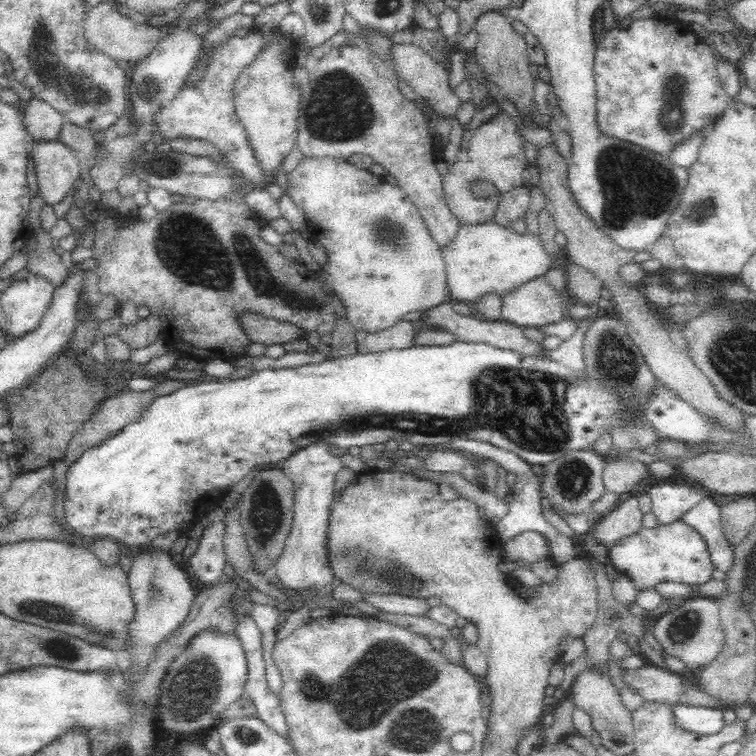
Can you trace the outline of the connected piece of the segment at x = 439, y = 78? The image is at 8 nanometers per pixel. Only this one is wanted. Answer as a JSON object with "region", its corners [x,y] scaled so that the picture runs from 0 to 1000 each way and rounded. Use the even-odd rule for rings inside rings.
{"region":[[[546,58],[524,60],[522,71],[525,85],[521,93],[525,101],[534,102],[542,110],[550,124],[554,124],[556,130],[566,136],[579,156],[585,156],[587,161],[601,161],[603,148],[612,135],[601,120],[602,116],[598,116],[587,87],[579,85],[574,77],[563,73],[563,67]]]}

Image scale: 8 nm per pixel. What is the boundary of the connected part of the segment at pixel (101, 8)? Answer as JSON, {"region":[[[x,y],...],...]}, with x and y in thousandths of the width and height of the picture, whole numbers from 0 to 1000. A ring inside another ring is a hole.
{"region":[[[135,3],[114,16],[110,32],[110,49],[116,56],[116,62],[130,66],[140,74],[156,77],[157,82],[183,82],[196,74],[214,44],[216,37],[196,34],[190,29],[184,32],[180,26],[156,17],[155,8]]]}

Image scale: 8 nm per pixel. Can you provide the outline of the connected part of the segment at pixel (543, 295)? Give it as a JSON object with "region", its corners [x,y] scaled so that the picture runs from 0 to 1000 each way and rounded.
{"region":[[[720,365],[679,378],[663,389],[659,423],[692,433],[714,433],[746,418],[737,385]]]}

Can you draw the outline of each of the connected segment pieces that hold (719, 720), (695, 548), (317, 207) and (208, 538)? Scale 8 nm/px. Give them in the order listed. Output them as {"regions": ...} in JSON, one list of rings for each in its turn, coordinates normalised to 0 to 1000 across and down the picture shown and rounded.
{"regions":[[[[896,931],[894,948],[902,962],[931,974],[955,968],[960,960],[954,935],[902,934]]],[[[903,688],[881,697],[844,701],[837,709],[806,726],[806,738],[832,765],[840,778],[841,791],[844,784],[862,780],[869,770],[877,767],[929,775],[942,767],[947,757],[937,716],[918,696]]],[[[401,205],[380,233],[377,257],[402,283],[406,311],[433,335],[429,366],[454,402],[463,427],[468,434],[504,435],[519,431],[540,413],[563,411],[593,399],[590,345],[536,251],[476,220],[481,216],[463,214],[462,208]]],[[[302,687],[275,688],[265,712],[259,730],[250,737],[253,754],[271,772],[294,770],[294,758],[299,745],[295,729],[295,710],[302,697]]]]}

